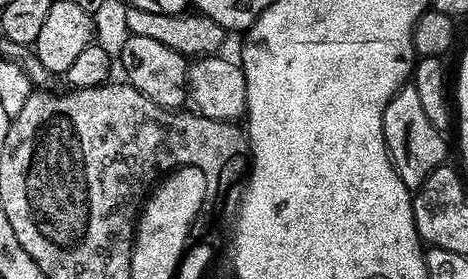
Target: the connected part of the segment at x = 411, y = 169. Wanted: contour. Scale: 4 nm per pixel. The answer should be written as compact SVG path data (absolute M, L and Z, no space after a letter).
M404 86L388 102L382 119L382 133L390 161L394 164L396 174L400 174L400 182L411 190L417 190L432 174L432 170L443 167L446 160L447 137L428 122L424 115L424 105L420 102L420 94L412 86Z

